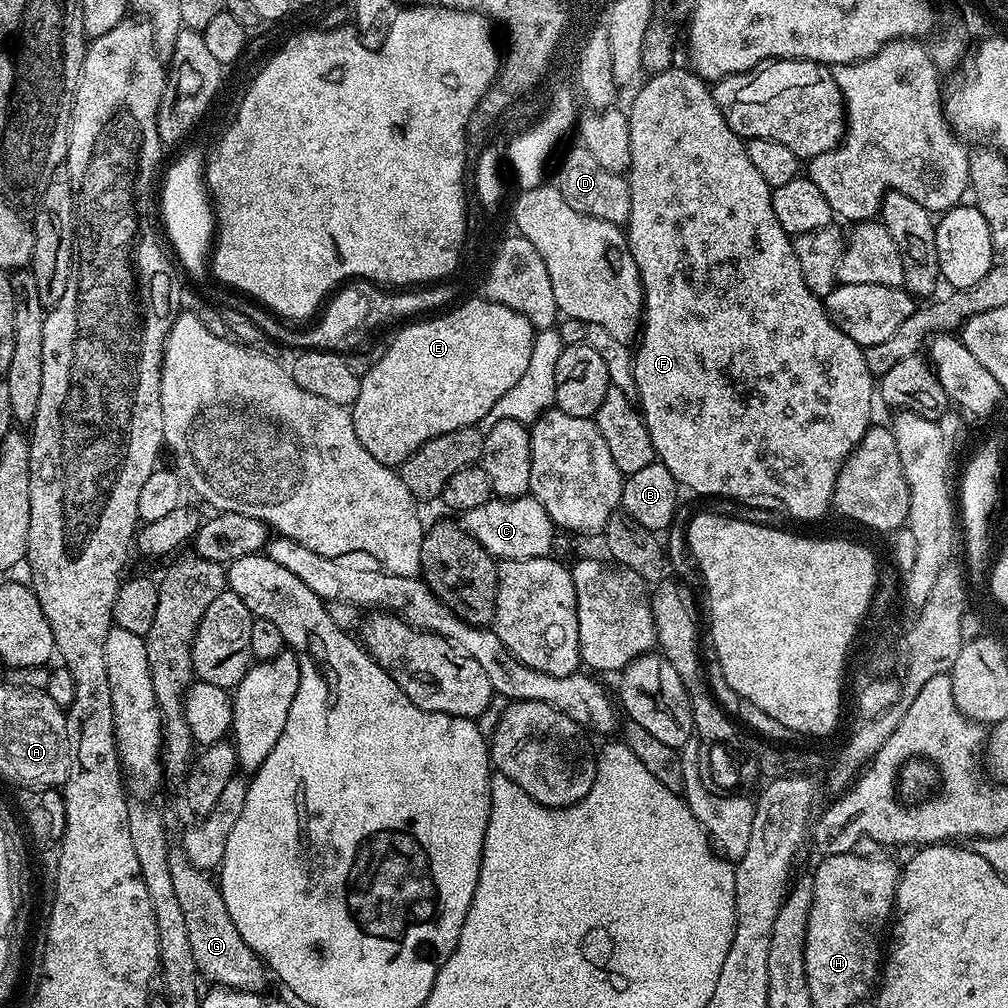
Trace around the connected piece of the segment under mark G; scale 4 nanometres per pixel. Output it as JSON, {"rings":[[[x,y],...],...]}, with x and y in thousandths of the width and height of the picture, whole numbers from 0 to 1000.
{"rings":[[[168,844],[167,854],[173,887],[177,891],[188,931],[188,942],[192,942],[195,965],[219,980],[261,985],[264,957],[252,942],[248,942],[248,938],[244,938],[240,927],[236,927],[236,919],[232,919],[232,911],[228,911],[228,903],[224,903],[217,876],[211,870],[209,873],[206,870],[209,868],[203,862],[192,860],[183,850],[182,844]]]}

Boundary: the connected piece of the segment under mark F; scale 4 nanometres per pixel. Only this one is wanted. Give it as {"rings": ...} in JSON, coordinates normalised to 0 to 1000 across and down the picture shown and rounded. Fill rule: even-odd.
{"rings":[[[668,65],[659,68],[658,71],[644,74],[642,76],[644,79],[632,89],[631,96],[627,99],[627,107],[624,106],[622,108],[623,124],[625,125],[625,165],[621,172],[621,178],[623,188],[625,188],[625,212],[621,216],[621,233],[623,235],[623,247],[633,264],[635,283],[639,289],[637,328],[634,330],[633,340],[630,342],[627,354],[633,408],[638,413],[639,422],[645,431],[645,438],[651,447],[651,456],[659,460],[661,466],[665,466],[665,470],[669,470],[671,479],[676,485],[684,484],[685,487],[691,488],[694,492],[723,492],[726,496],[739,496],[742,500],[751,500],[752,503],[763,504],[766,508],[779,508],[780,511],[787,512],[790,516],[813,516],[825,504],[825,487],[829,481],[833,463],[837,461],[838,456],[841,455],[841,451],[852,442],[853,436],[860,431],[863,422],[866,420],[865,393],[867,397],[867,374],[857,354],[858,346],[849,341],[847,335],[839,332],[824,317],[821,313],[820,306],[817,305],[816,297],[807,292],[800,284],[800,280],[796,276],[794,261],[786,247],[787,235],[778,230],[772,220],[772,216],[768,216],[766,188],[762,186],[760,177],[756,177],[756,173],[752,173],[752,165],[748,165],[748,161],[744,161],[741,142],[739,142],[732,132],[724,129],[720,117],[716,117],[716,109],[712,109],[712,105],[706,96],[706,87],[699,80],[695,79],[689,71],[684,69],[682,66],[679,67]]]}

